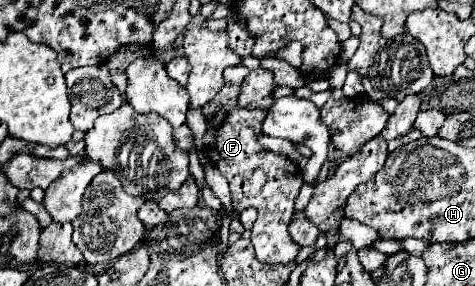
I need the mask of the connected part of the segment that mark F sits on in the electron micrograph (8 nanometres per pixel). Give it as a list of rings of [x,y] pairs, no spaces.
[[[234,66],[224,70],[224,88],[204,106],[204,108],[220,108],[218,112],[208,116],[206,134],[204,134],[204,154],[210,162],[226,176],[232,192],[234,210],[244,210],[254,206],[258,210],[258,218],[252,226],[252,244],[256,248],[256,258],[268,264],[284,264],[292,262],[300,252],[300,246],[292,244],[288,236],[288,224],[294,214],[294,200],[302,188],[302,172],[298,164],[294,164],[288,156],[274,154],[258,143],[257,136],[262,134],[262,122],[268,110],[244,110],[238,104],[240,84],[250,74],[246,66]]]

